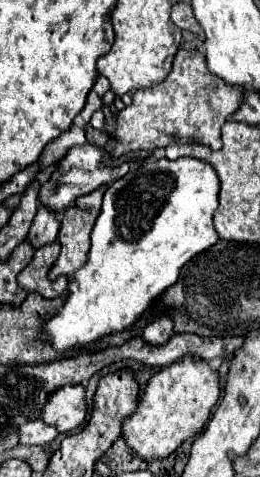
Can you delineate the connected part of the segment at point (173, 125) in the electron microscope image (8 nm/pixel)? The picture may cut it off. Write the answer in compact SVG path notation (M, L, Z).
M179 50L175 54L171 74L161 84L157 84L153 88L137 90L133 94L133 102L127 108L123 108L121 112L117 112L117 116L115 116L117 126L113 128L111 124L105 122L105 130L103 132L109 138L115 140L115 148L113 150L119 156L129 154L129 152L137 152L137 150L167 148L169 144L177 142L177 136L179 136L181 144L197 142L197 144L205 144L205 146L209 146L213 150L219 150L221 148L221 126L233 116L233 112L237 110L237 104L241 104L241 88L233 88L233 86L225 84L219 76L213 76L209 72L205 56L201 52L197 52L197 50Z

